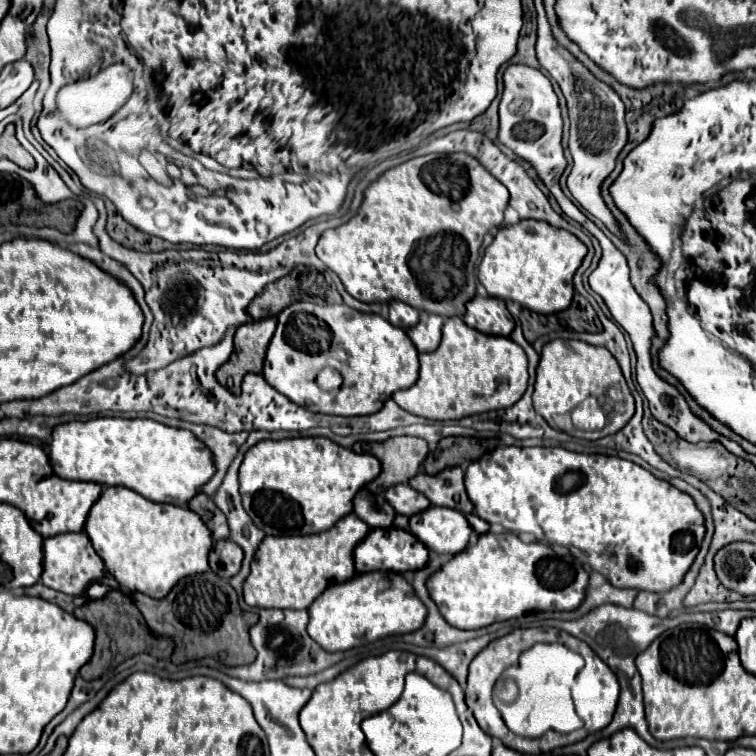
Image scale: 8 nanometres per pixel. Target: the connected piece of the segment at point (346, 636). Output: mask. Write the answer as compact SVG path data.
M372 571L354 575L344 583L336 583L324 589L320 597L308 607L308 615L308 635L324 651L346 651L388 635L404 635L420 629L426 607L420 603L404 575Z

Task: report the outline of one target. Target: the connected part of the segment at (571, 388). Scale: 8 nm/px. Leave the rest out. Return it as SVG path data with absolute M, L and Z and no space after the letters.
M554 339L544 345L540 355L534 385L534 409L552 427L556 427L556 421L564 415L570 421L570 425L562 427L564 431L594 441L620 431L632 419L634 397L610 351L586 341Z

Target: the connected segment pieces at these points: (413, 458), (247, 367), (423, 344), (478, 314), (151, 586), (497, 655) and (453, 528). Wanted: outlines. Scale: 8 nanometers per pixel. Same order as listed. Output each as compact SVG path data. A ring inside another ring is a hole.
M390 437L382 443L372 443L370 453L380 461L382 471L366 487L368 491L382 491L396 483L408 483L412 475L419 473L428 443L420 437Z
M276 317L244 323L234 335L234 355L216 371L218 381L230 391L240 393L240 383L246 373L262 373L264 355L276 329Z
M420 311L420 319L414 327L406 329L408 337L416 345L420 353L424 351L434 351L440 343L440 331L442 331L442 317L434 313Z
M472 297L466 303L464 323L486 335L508 337L514 329L514 319L506 309L506 303L496 297Z
M106 487L102 491L88 513L84 531L106 569L122 587L156 599L168 595L184 575L206 571L208 551L214 545L208 527L188 507L152 503L126 487Z
M530 627L530 629L514 629L512 633L488 643L470 663L470 671L468 671L468 687L466 687L466 705L468 709L474 713L480 729L484 733L488 733L490 737L496 737L500 739L506 747L512 747L514 751L520 751L520 753L548 753L556 747L564 747L564 745L570 745L572 741L578 741L578 739L572 739L574 735L556 735L554 731L548 731L548 735L542 735L540 739L524 739L520 735L512 735L508 731L508 727L504 727L504 721L500 719L500 713L496 713L496 707L490 699L492 695L492 687L496 683L496 679L500 677L500 673L510 667L510 665L516 665L518 663L518 657L522 651L530 649L534 643L538 641L560 641L562 639L562 631L554 629L554 627Z
M430 505L426 511L420 511L416 515L410 517L410 531L432 551L436 553L460 553L468 541L470 541L470 525L466 521L466 517L456 511L456 509L448 509L448 507L438 507L438 505Z

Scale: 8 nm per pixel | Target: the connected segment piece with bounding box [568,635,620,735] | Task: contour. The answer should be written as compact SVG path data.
M568 635L568 647L574 649L576 653L580 653L584 657L584 661L586 661L580 675L576 677L576 681L572 685L572 699L574 699L574 705L576 705L576 713L584 721L582 735L596 733L596 731L600 731L602 727L606 727L612 721L616 701L618 701L618 693L620 693L620 685L618 685L618 679L616 679L614 671L584 641Z

